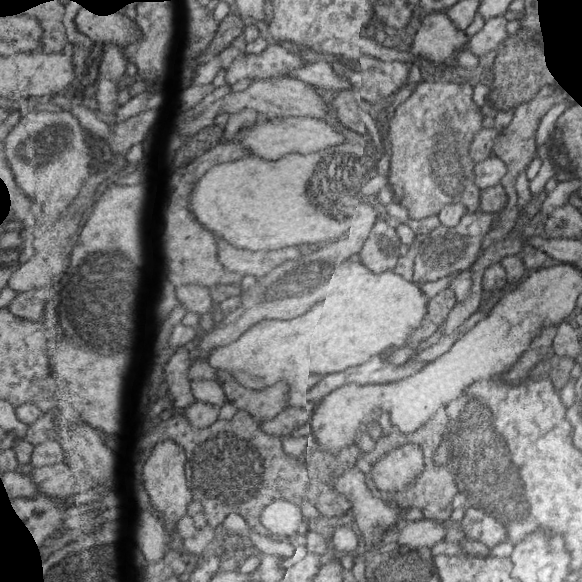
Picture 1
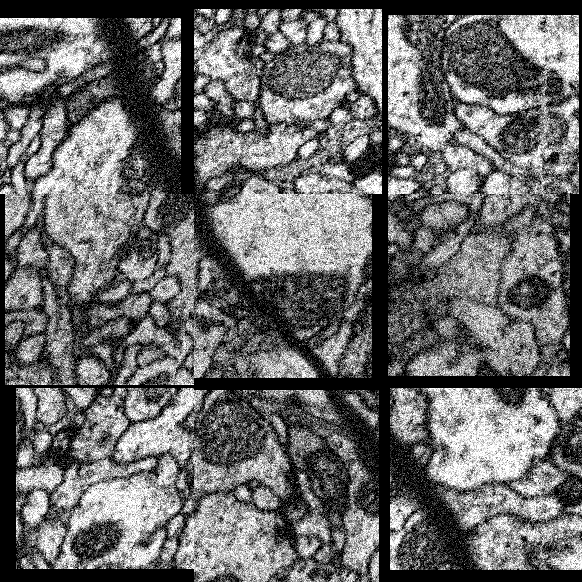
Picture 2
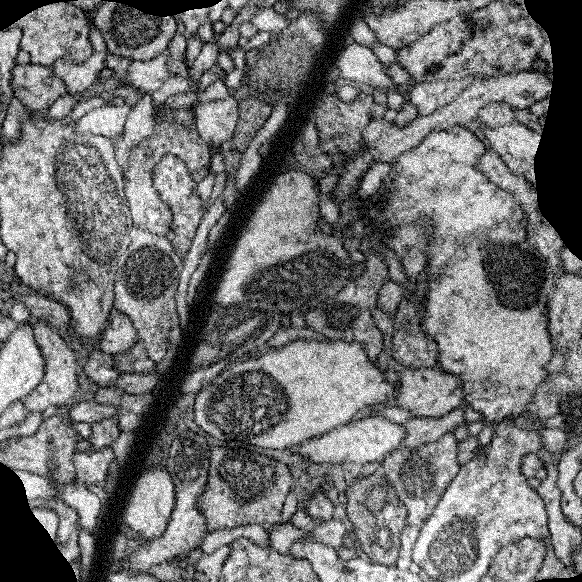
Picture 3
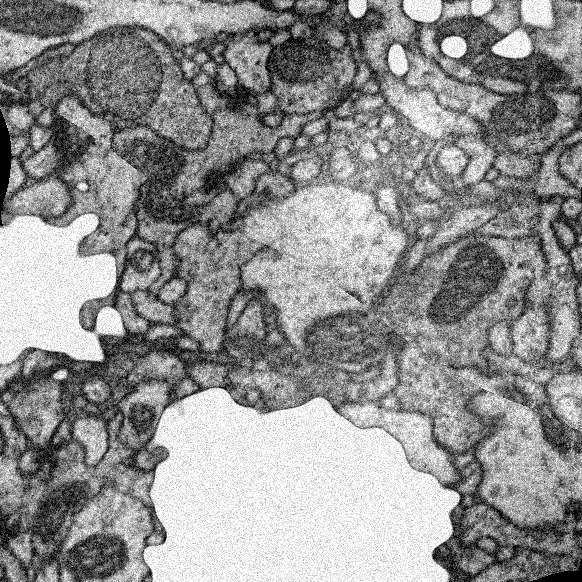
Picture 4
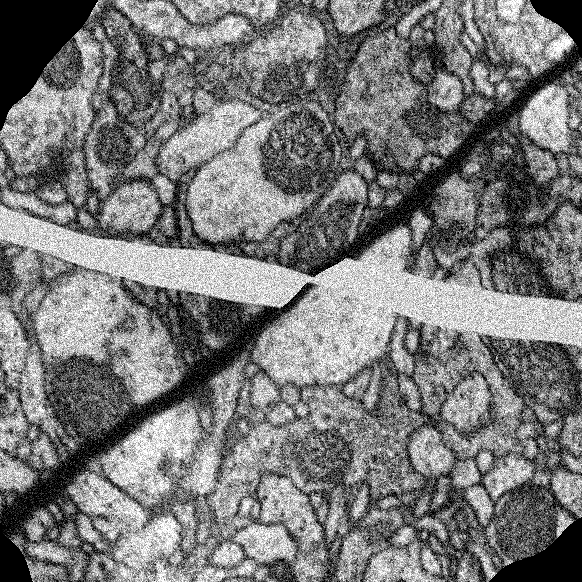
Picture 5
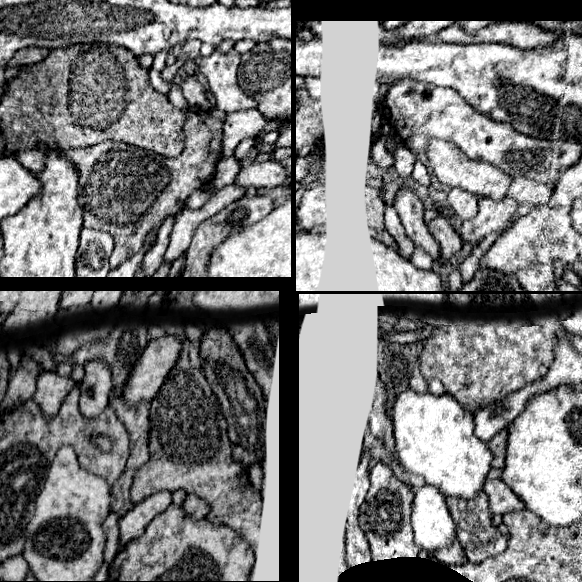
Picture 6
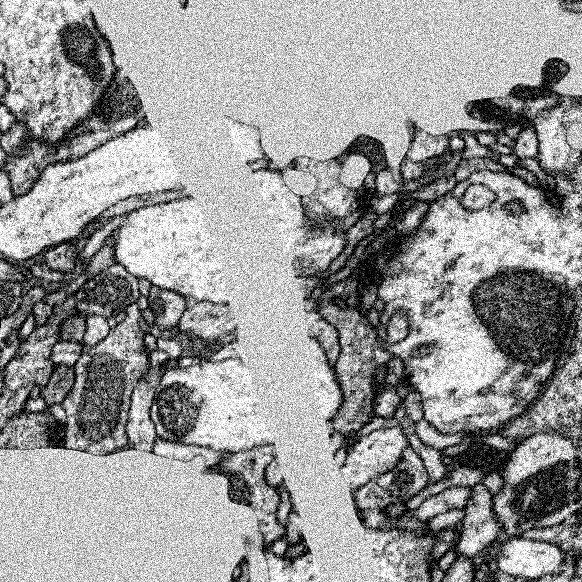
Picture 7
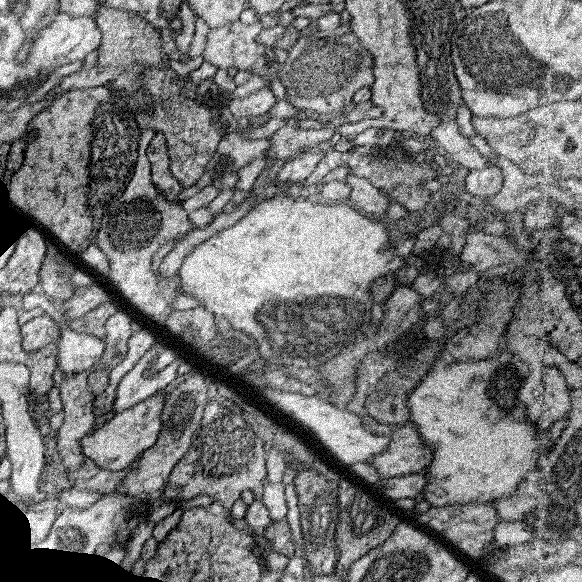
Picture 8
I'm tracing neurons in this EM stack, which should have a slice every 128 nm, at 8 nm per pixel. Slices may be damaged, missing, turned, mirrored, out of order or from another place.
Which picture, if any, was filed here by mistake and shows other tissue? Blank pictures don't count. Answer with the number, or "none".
none

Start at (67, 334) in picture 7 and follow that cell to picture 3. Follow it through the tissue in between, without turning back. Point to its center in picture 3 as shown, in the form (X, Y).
(104, 433)

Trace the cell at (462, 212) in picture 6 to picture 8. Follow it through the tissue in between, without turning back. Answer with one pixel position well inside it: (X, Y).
(485, 183)

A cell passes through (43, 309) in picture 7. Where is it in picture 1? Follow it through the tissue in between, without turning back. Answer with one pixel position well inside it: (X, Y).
(524, 197)

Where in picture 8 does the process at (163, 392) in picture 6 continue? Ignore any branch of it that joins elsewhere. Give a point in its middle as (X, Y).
(226, 457)

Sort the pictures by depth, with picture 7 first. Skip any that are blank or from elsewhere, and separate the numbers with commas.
7, 1, 5, 3, 8, 2, 4, 6

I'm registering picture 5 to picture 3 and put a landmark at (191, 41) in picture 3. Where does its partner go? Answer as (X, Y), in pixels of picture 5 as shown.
(467, 521)

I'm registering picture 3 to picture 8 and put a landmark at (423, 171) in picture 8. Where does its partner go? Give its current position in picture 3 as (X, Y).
(355, 111)

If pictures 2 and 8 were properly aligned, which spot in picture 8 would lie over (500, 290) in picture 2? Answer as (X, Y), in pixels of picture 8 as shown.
(520, 316)

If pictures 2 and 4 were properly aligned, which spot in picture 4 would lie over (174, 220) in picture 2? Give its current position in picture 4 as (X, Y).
(164, 236)

